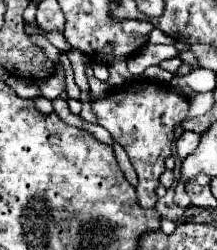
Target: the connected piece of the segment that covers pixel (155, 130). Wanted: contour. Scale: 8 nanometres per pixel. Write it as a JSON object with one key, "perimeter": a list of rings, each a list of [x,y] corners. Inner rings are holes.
{"perimeter":[[[142,81],[142,83],[130,83],[116,91],[112,91],[108,97],[94,101],[92,109],[98,117],[98,123],[106,127],[116,143],[120,143],[136,173],[138,173],[138,185],[136,195],[138,203],[142,207],[154,207],[158,195],[156,187],[160,185],[158,177],[166,171],[164,161],[172,153],[172,141],[174,141],[174,129],[176,123],[188,117],[188,97],[182,97],[178,93],[170,93],[170,89],[154,83],[154,81]]]}

